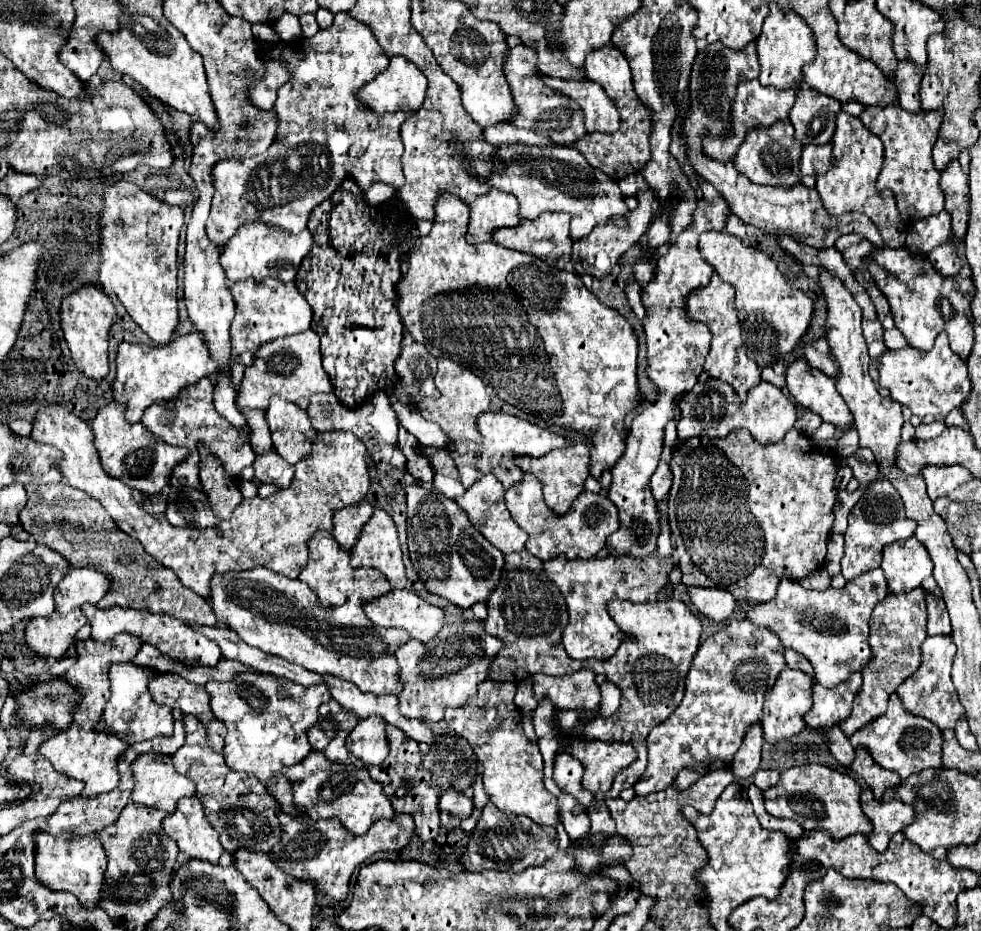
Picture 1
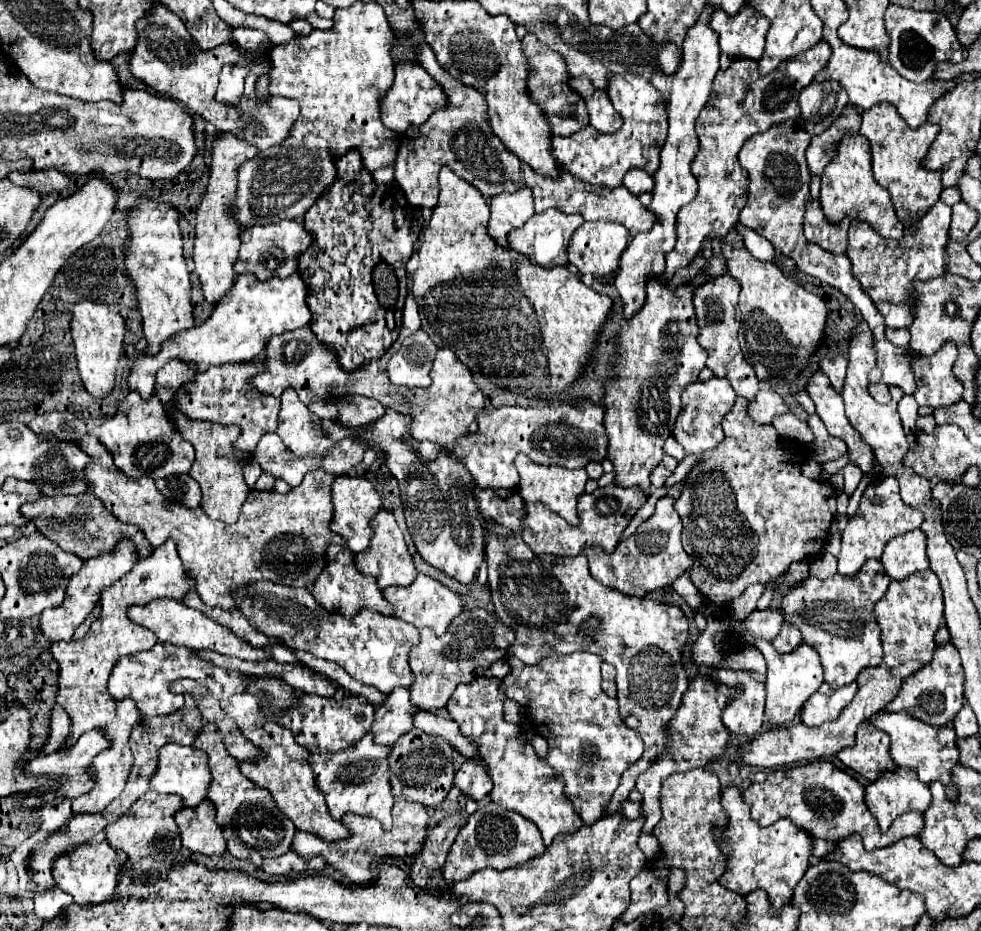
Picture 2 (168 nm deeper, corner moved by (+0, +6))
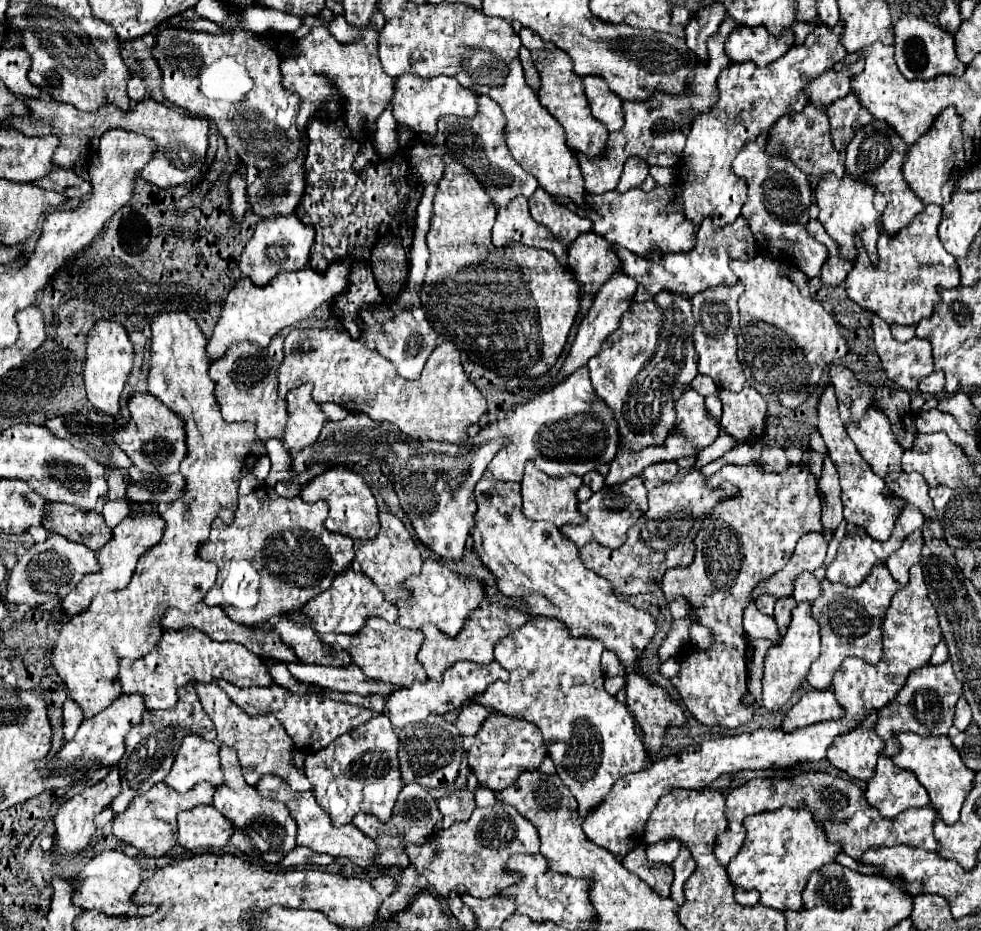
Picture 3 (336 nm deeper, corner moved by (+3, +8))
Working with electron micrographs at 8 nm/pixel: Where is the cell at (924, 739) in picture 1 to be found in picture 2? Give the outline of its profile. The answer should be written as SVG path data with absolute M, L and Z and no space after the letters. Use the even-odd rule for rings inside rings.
M879 712L879 716L875 716L875 726L879 726L879 730L891 736L891 758L897 766L913 768L919 780L925 784L941 782L945 786L947 800L949 802L957 800L957 788L951 780L951 770L959 762L959 748L957 748L957 736L951 728L925 726L915 718L909 718L909 714L905 712Z

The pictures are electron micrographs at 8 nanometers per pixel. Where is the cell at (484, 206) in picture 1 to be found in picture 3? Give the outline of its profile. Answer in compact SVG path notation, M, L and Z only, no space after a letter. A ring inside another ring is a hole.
M516 196L506 208L498 208L496 224L492 230L492 242L496 248L504 248L508 242L520 242L532 248L544 248L560 256L566 248L550 236L550 232L536 224L528 212L528 198Z

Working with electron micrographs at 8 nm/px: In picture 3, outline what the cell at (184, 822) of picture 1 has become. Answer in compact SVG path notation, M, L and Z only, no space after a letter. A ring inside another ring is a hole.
M200 804L178 814L178 844L186 850L222 850L232 832L232 822L212 806Z

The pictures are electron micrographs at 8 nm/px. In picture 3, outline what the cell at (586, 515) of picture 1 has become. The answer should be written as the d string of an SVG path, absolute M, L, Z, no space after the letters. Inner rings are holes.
M634 476L622 484L604 486L600 492L594 492L590 500L578 504L578 508L586 516L586 522L584 524L566 524L560 528L560 532L570 542L574 542L578 548L582 548L590 542L598 542L610 550L616 550L626 542L628 528L648 510L648 490L644 488L642 478Z

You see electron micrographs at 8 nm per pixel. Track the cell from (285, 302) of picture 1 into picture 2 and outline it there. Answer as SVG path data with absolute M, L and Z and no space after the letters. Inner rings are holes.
M241 274L229 294L225 294L225 298L215 306L211 318L205 324L169 338L157 356L139 356L129 376L129 388L139 392L143 398L149 398L155 392L157 370L163 368L171 358L189 360L197 366L199 372L205 372L209 366L253 362L273 336L309 326L309 320L311 312L307 306L307 286L299 274L291 274L285 280L271 278L269 282L259 282L253 278L253 274Z

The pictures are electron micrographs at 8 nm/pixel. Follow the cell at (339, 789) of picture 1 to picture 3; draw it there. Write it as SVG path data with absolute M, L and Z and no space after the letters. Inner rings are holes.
M378 714L370 724L354 728L354 732L348 732L342 740L334 740L334 744L322 748L322 752L306 756L306 778L314 784L314 796L330 814L334 826L348 824L358 812L372 814L382 822L390 820L402 788L396 752L398 736L394 734L390 720L384 714Z

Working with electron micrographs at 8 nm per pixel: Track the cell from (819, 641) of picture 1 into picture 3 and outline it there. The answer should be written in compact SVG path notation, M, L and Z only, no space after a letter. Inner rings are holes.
M876 564L874 572L866 576L866 582L850 588L844 584L834 584L830 580L822 580L822 594L810 602L810 614L820 624L822 652L818 660L810 666L808 684L816 690L828 690L832 686L832 678L840 664L850 658L862 658L868 664L878 664L882 660L882 620L884 612L890 606L890 598L896 594L900 586L888 572L884 564Z

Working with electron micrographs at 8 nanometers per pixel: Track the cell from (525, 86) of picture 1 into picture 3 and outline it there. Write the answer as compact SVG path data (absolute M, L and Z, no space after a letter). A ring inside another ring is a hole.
M522 28L520 30L520 38L522 38L522 44L530 50L532 62L534 62L534 66L538 70L538 76L540 76L538 98L540 98L542 106L564 126L566 144L570 148L574 148L574 150L582 150L588 156L598 156L602 152L602 148L606 146L608 130L598 120L592 118L590 108L588 108L588 102L586 102L586 96L584 96L582 78L574 74L570 56L566 56L566 52L558 50L554 44L544 42L530 28Z

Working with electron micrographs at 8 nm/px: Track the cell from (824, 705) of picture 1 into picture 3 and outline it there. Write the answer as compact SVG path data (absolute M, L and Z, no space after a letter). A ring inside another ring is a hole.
M812 690L806 692L786 714L782 730L790 732L802 726L810 726L824 720L838 720L844 714L842 706L836 702L832 690Z

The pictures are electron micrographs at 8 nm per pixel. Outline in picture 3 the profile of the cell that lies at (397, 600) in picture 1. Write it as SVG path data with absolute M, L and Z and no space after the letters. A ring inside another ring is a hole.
M424 560L420 576L406 578L406 592L410 592L410 596L406 600L396 602L400 610L398 624L406 628L422 628L422 624L432 622L438 630L448 636L456 636L462 630L468 614L478 608L484 598L484 588L480 582L462 578L436 560Z

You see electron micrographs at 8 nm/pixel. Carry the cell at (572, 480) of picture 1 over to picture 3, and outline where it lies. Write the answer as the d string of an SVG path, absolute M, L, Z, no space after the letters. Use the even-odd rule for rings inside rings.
M526 464L524 470L524 478L520 482L522 486L522 512L526 518L530 520L546 520L552 522L554 526L564 526L564 524L580 524L586 520L586 516L582 516L582 512L578 512L578 500L576 500L576 490L582 486L582 476L548 476L542 470L538 470L534 464Z

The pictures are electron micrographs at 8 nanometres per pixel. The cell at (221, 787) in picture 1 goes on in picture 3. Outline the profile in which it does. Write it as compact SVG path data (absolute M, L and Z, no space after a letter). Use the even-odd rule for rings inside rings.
M220 746L220 768L224 774L224 784L216 786L214 792L214 808L222 812L232 824L234 824L234 834L230 844L244 852L246 856L256 856L262 862L278 862L282 860L294 846L296 846L296 824L294 818L290 816L288 808L282 802L266 800L258 794L254 786L250 786L242 772L240 764L236 758L234 748L222 748Z

